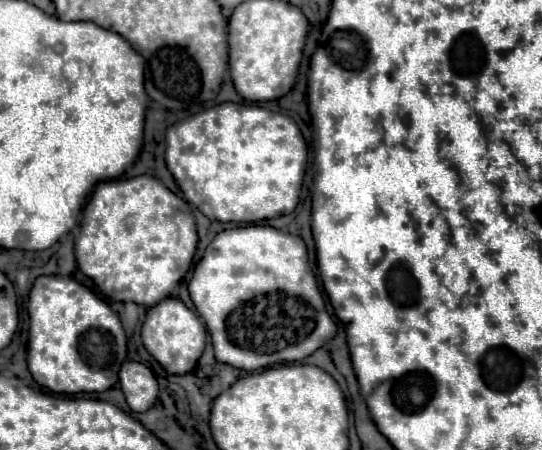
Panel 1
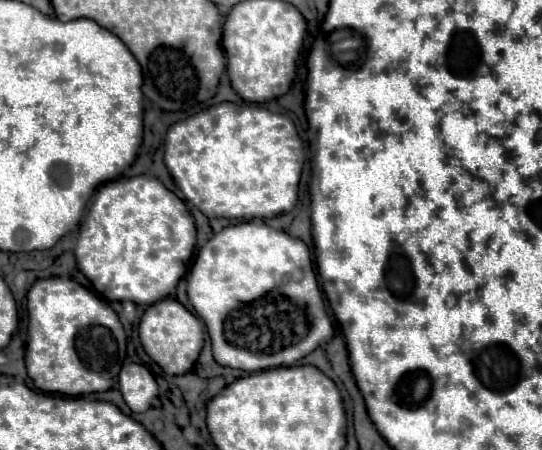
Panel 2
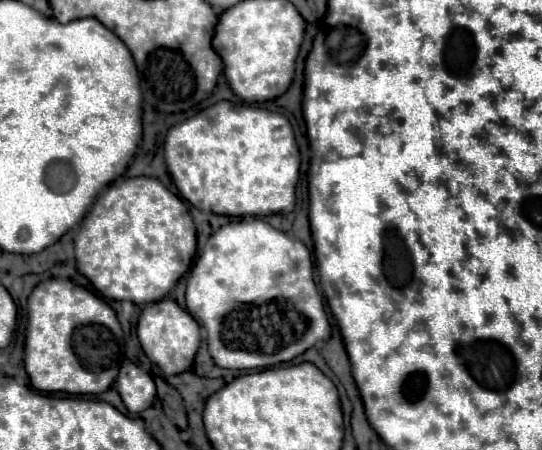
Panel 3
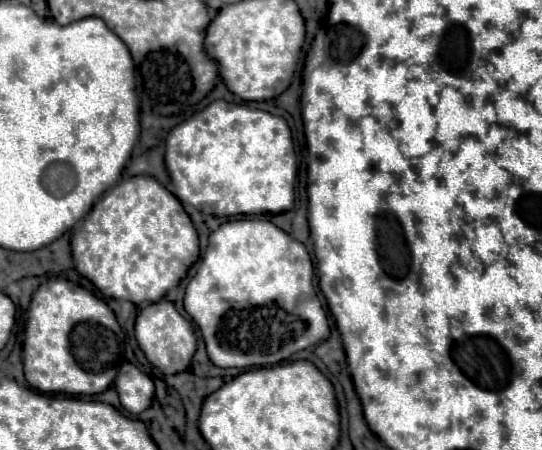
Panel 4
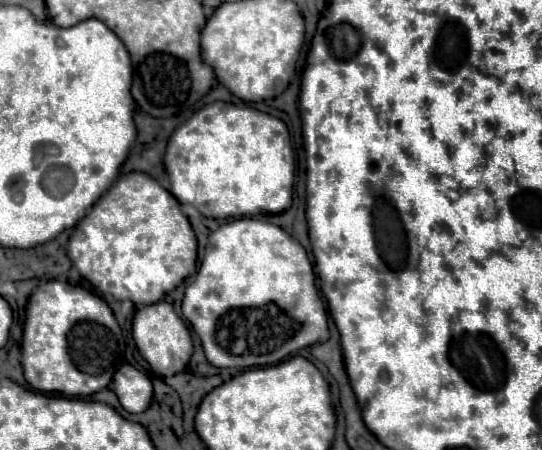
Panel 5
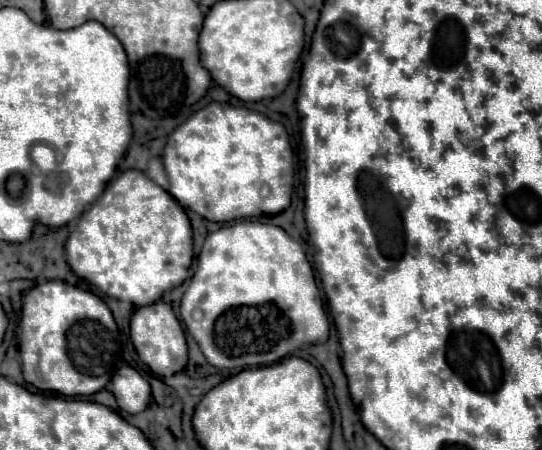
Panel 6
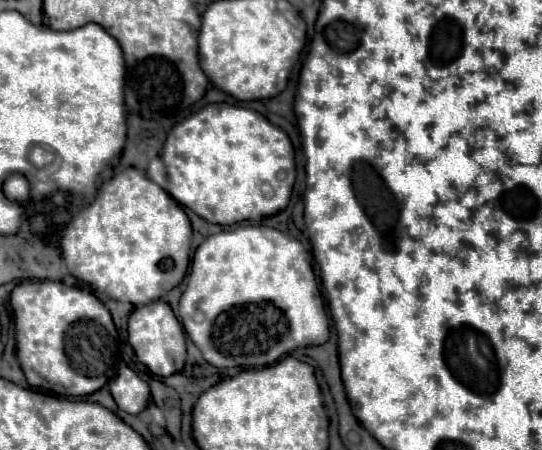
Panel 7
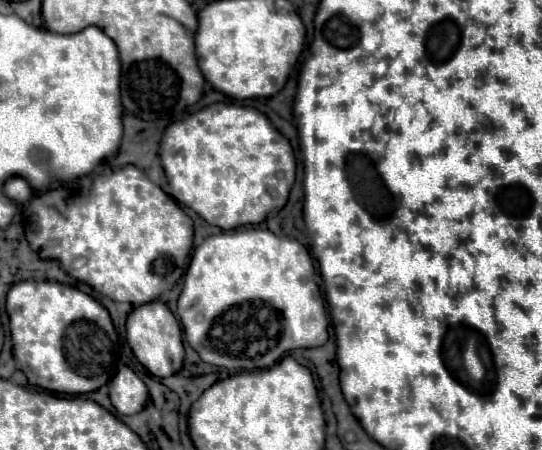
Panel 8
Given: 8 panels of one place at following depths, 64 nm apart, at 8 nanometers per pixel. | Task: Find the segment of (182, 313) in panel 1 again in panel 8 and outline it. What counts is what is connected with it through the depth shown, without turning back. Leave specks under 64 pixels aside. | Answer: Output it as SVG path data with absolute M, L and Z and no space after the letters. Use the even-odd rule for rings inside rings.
M160 300L136 306L130 314L128 314L128 322L126 322L126 338L128 344L134 352L134 356L138 358L138 362L142 366L146 366L148 372L156 378L166 378L176 374L182 368L182 360L184 360L184 346L182 346L182 332L180 332L180 324L174 318L174 314L168 310L168 306Z

